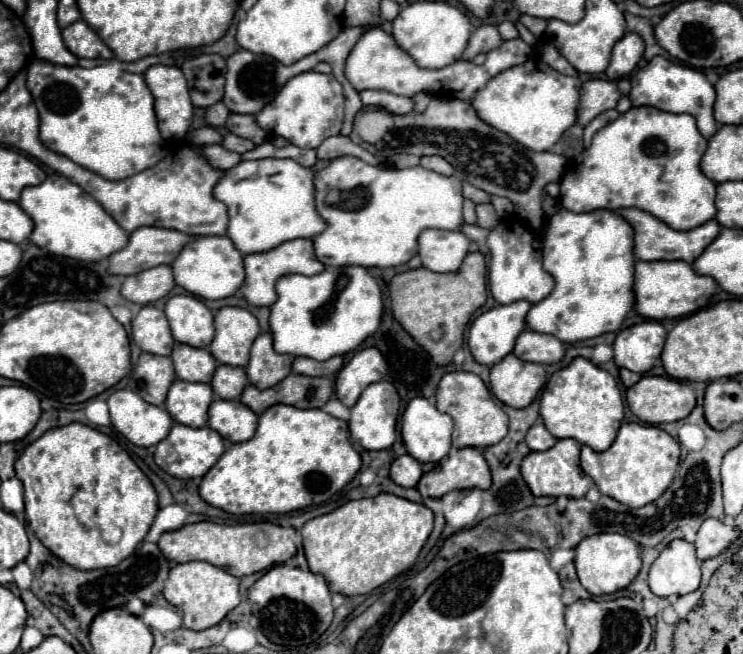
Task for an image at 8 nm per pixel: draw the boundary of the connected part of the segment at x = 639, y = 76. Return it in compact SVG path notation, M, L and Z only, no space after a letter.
M653 57L649 63L639 67L637 73L631 77L629 99L631 99L633 107L649 105L649 107L657 107L667 113L693 115L697 121L699 133L707 139L719 127L717 121L713 121L713 97L715 97L715 89L701 71L697 71L693 67L685 67L675 61L669 61L665 57Z

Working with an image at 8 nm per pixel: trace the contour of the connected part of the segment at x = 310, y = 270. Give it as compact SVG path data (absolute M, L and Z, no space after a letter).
M293 239L293 241L285 241L279 247L271 249L271 251L263 251L263 253L251 253L245 255L243 259L245 263L245 281L239 287L239 291L243 293L243 297L257 307L269 307L275 299L275 281L283 275L289 273L301 273L301 275L313 275L313 273L321 273L321 269L325 269L313 253L313 243L309 239Z

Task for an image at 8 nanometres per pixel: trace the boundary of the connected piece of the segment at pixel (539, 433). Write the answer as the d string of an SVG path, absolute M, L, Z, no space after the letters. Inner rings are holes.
M543 423L533 425L533 427L529 429L525 441L527 441L527 445L531 447L531 451L545 451L545 449L551 449L551 447L557 443L557 439L545 429Z

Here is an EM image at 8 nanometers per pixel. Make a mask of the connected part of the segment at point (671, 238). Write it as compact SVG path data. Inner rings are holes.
M617 209L615 211L619 217L623 217L635 231L635 247L633 253L637 259L641 261L659 261L659 259L683 259L687 263L693 263L703 249L717 237L719 233L719 225L715 219L707 221L705 225L699 225L691 231L675 231L669 225L665 225L663 221L657 221L657 217L653 217L651 213L645 213L641 209Z

